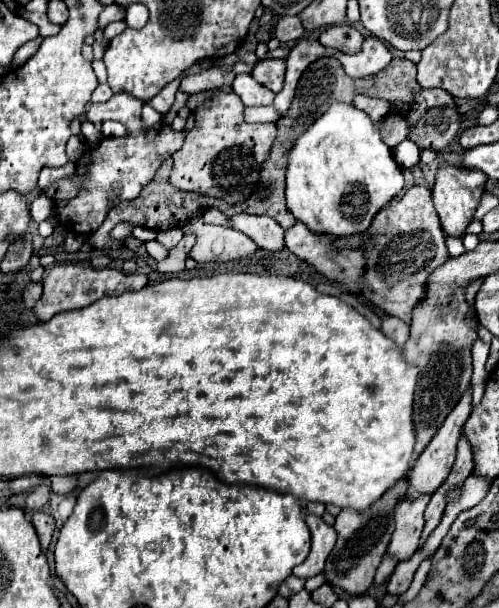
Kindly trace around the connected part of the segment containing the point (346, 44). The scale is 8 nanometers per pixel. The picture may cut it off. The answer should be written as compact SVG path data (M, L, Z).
M348 23L326 27L320 31L320 37L318 37L318 41L324 43L326 47L336 47L344 53L356 53L362 45L362 39L364 39L362 33Z

